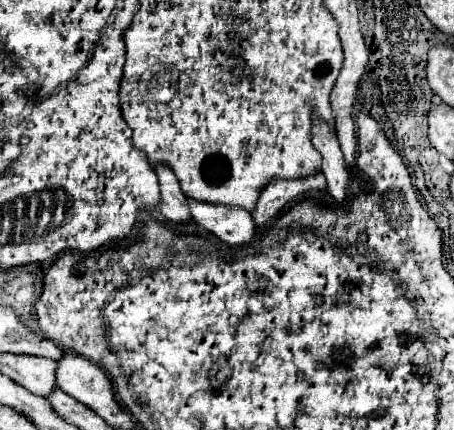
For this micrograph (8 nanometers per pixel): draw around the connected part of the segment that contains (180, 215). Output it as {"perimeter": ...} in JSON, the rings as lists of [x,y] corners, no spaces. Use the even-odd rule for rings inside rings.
{"perimeter":[[[157,167],[157,177],[161,185],[161,205],[159,211],[169,223],[191,223],[191,211],[187,205],[187,197],[179,189],[177,177],[169,167]]]}

